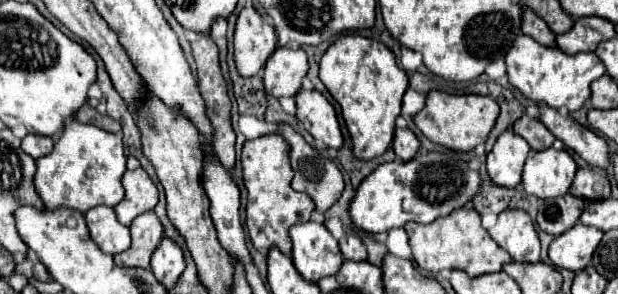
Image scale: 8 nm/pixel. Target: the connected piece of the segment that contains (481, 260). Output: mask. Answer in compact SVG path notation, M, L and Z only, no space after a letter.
M460 208L446 218L438 218L432 224L416 224L408 222L404 230L410 236L410 248L416 264L432 274L442 270L464 270L468 276L482 276L500 272L506 262L512 258L490 238L490 234L482 228L480 214L470 208Z

